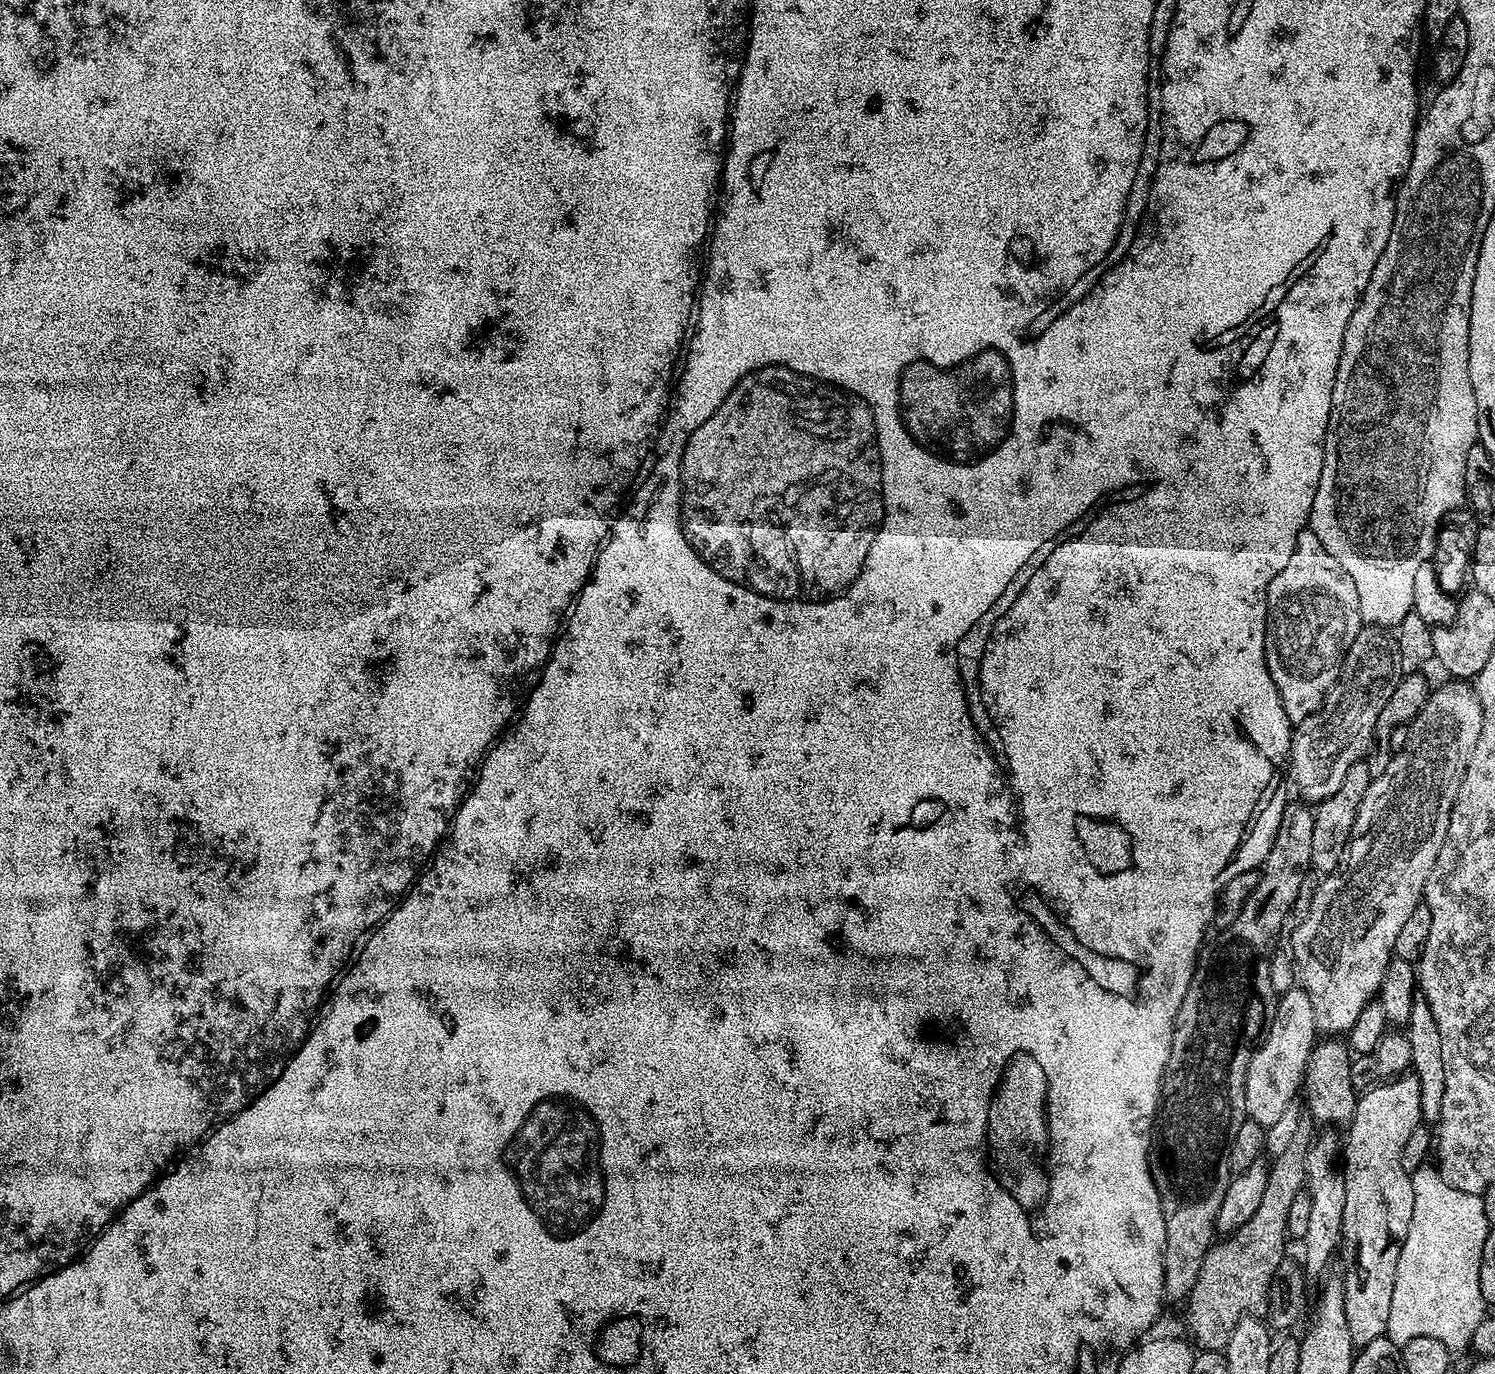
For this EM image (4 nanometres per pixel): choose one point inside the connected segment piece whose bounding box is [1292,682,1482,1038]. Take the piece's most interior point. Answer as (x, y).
(1342, 946)

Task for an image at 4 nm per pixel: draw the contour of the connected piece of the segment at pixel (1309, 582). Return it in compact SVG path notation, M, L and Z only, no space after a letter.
M1300 532L1290 562L1268 587L1268 629L1264 639L1268 673L1278 686L1282 710L1286 710L1286 718L1293 725L1302 723L1322 706L1342 670L1350 642L1354 642L1361 627L1354 578L1338 566L1331 554L1326 554L1318 534Z

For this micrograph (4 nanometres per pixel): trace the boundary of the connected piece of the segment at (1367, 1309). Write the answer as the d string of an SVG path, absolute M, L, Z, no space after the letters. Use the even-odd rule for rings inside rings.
M1405 1074L1363 1093L1356 1102L1356 1114L1346 1128L1348 1140L1346 1136L1342 1144L1342 1171L1346 1182L1346 1214L1342 1218L1340 1231L1342 1256L1344 1252L1344 1260L1349 1264L1349 1274L1364 1278L1361 1279L1360 1288L1353 1292L1351 1289L1350 1294L1344 1298L1346 1326L1350 1326L1350 1338L1356 1346L1369 1344L1388 1330L1388 1299L1392 1296L1392 1290L1389 1273L1387 1276L1381 1268L1383 1264L1394 1266L1398 1262L1402 1246L1406 1242L1406 1234L1410 1230L1410 1218L1414 1214L1414 1190L1411 1175L1402 1166L1402 1146L1406 1146L1406 1138L1410 1138L1413 1130L1421 1127L1421 1124L1418 1078L1414 1074ZM1368 1265L1377 1272L1371 1279L1368 1279Z

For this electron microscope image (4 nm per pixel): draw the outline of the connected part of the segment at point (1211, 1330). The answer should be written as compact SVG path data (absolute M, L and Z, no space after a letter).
M1302 1118L1298 1122L1298 1131L1290 1141L1290 1147L1271 1161L1266 1194L1262 1194L1262 1202L1258 1205L1258 1210L1254 1210L1254 1218L1250 1218L1246 1226L1242 1226L1237 1232L1221 1239L1224 1240L1221 1244L1220 1241L1213 1243L1212 1249L1206 1254L1202 1270L1198 1270L1194 1290L1190 1290L1186 1301L1187 1335L1194 1341L1197 1349L1206 1352L1221 1351L1230 1342L1234 1326L1238 1326L1244 1316L1263 1317L1267 1313L1274 1270L1278 1270L1278 1266L1286 1259L1286 1217L1294 1197L1305 1191L1304 1171L1306 1154L1314 1139L1312 1128L1314 1129L1314 1124L1311 1119Z

